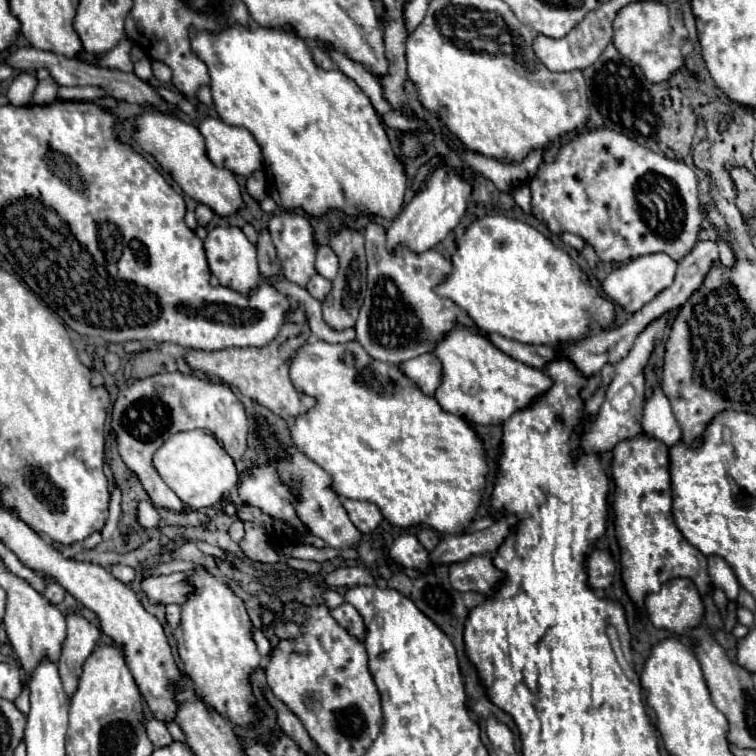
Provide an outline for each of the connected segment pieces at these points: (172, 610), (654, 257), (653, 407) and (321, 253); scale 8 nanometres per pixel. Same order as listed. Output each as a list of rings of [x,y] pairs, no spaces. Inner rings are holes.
[[[168,604],[166,606],[166,620],[168,620],[172,630],[176,630],[180,626],[180,606],[178,604]]]
[[[664,252],[646,254],[646,256],[634,258],[628,264],[612,270],[602,284],[602,290],[606,292],[606,296],[612,302],[618,302],[618,306],[622,306],[624,310],[638,312],[642,306],[646,306],[650,300],[654,300],[664,288],[672,286],[674,274],[676,274],[676,262],[668,254],[664,254]]]
[[[654,386],[652,396],[644,402],[642,428],[648,438],[656,438],[668,448],[682,440],[682,432],[674,420],[670,402],[660,386]]]
[[[320,246],[316,252],[316,272],[328,280],[334,280],[338,274],[338,256],[330,246]]]

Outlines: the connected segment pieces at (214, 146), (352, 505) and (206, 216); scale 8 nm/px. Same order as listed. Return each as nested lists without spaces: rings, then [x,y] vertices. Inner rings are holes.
[[[212,116],[204,118],[198,128],[206,140],[208,158],[216,166],[228,168],[234,174],[246,178],[262,168],[262,150],[246,128],[224,124],[220,118]]]
[[[344,498],[342,504],[344,504],[350,520],[364,534],[370,534],[372,530],[376,530],[378,524],[384,520],[380,508],[376,508],[376,504],[372,504],[372,502],[360,502],[360,500]]]
[[[204,204],[196,206],[196,220],[200,226],[208,226],[212,222],[212,218],[214,218],[214,212],[208,206],[204,206]]]

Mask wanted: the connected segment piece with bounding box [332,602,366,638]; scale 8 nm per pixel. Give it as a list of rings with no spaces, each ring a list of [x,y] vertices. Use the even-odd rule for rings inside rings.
[[[344,602],[336,608],[332,608],[332,616],[334,620],[344,626],[350,634],[358,636],[358,638],[364,638],[366,636],[366,628],[364,628],[364,620],[360,616],[360,612],[356,612],[356,608],[352,608],[352,604]]]

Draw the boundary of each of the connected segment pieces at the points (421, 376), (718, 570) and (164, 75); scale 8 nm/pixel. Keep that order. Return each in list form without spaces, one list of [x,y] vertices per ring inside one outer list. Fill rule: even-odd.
[[[424,354],[424,356],[412,358],[408,362],[402,362],[400,370],[404,374],[408,374],[420,386],[420,390],[426,394],[434,394],[436,388],[440,386],[440,380],[444,378],[440,360],[436,360],[434,354]]]
[[[708,556],[708,574],[712,578],[712,584],[726,592],[728,600],[736,600],[736,596],[740,592],[740,586],[736,582],[736,576],[734,576],[732,568],[726,564],[724,558]]]
[[[154,60],[154,62],[152,62],[152,70],[154,70],[154,76],[156,76],[158,82],[162,82],[162,84],[168,84],[168,82],[170,82],[170,78],[172,78],[172,70],[170,70],[164,62]]]

